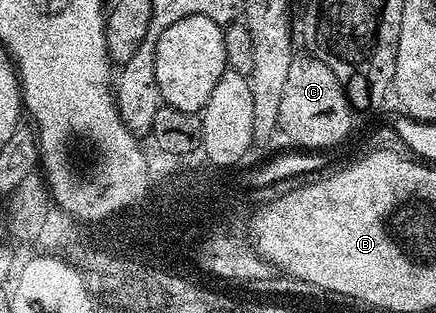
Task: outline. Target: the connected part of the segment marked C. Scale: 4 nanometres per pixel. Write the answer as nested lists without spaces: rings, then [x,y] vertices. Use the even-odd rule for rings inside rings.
[[[309,54],[295,55],[292,66],[288,66],[288,78],[284,82],[284,94],[280,94],[278,126],[281,135],[286,135],[294,143],[292,145],[302,150],[330,148],[333,144],[340,143],[349,134],[350,115],[352,115],[350,99],[346,97],[346,92],[336,78],[336,74],[332,74],[332,70],[328,70],[328,66],[324,66],[324,62],[320,62],[315,56]]]

